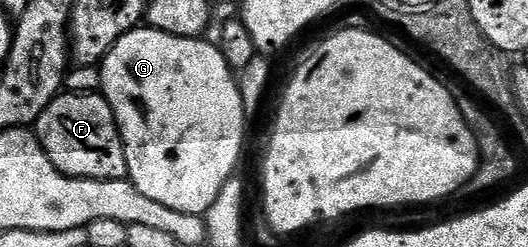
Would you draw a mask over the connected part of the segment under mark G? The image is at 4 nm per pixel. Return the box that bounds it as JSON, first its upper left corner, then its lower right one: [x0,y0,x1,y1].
[101,26,247,216]

